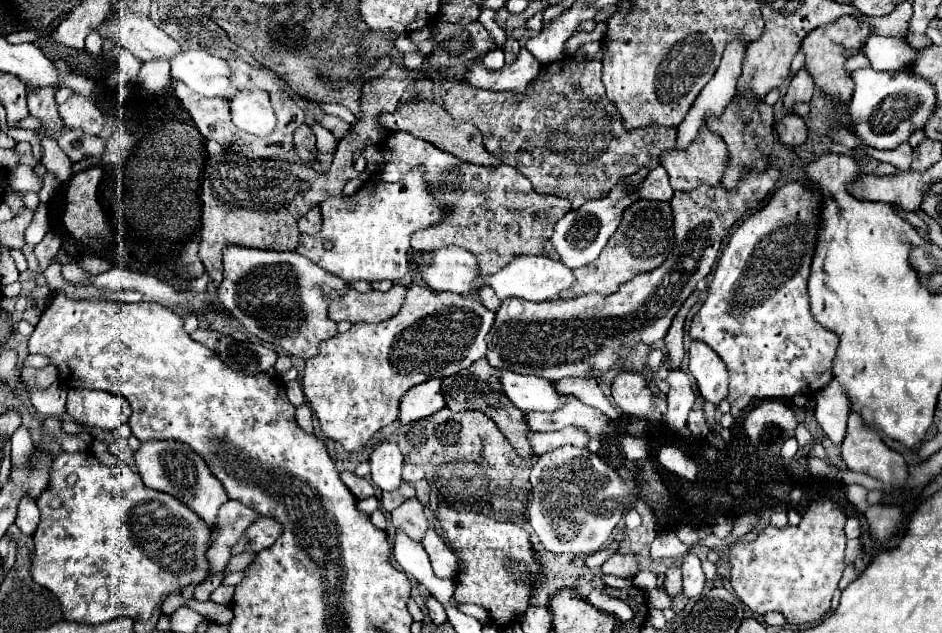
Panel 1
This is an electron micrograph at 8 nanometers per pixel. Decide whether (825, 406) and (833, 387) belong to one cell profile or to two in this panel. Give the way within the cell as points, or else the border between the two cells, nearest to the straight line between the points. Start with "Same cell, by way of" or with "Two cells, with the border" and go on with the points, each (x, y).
Same cell, by way of (830, 397)

